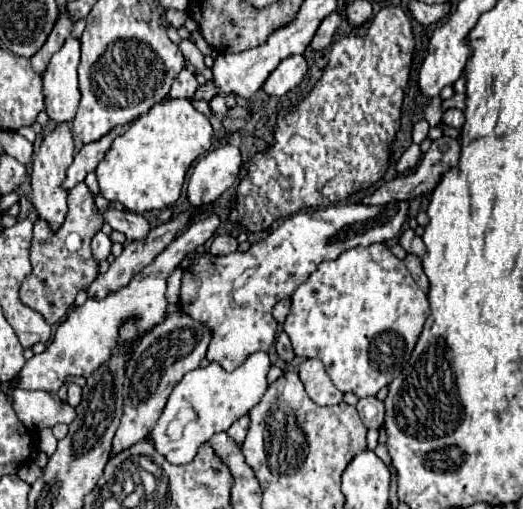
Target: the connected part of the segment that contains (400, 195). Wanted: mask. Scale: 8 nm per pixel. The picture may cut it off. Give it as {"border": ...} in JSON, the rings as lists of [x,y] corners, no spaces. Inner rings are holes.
{"border":[[[443,136],[439,140],[433,140],[431,148],[427,154],[423,154],[421,162],[419,162],[419,170],[407,176],[399,176],[387,184],[383,184],[375,194],[371,194],[369,198],[363,198],[363,204],[389,204],[389,202],[399,202],[399,200],[409,200],[409,198],[421,198],[421,196],[429,196],[437,184],[441,182],[443,174],[449,172],[453,166],[457,166],[457,162],[461,160],[461,144],[449,136]]]}

